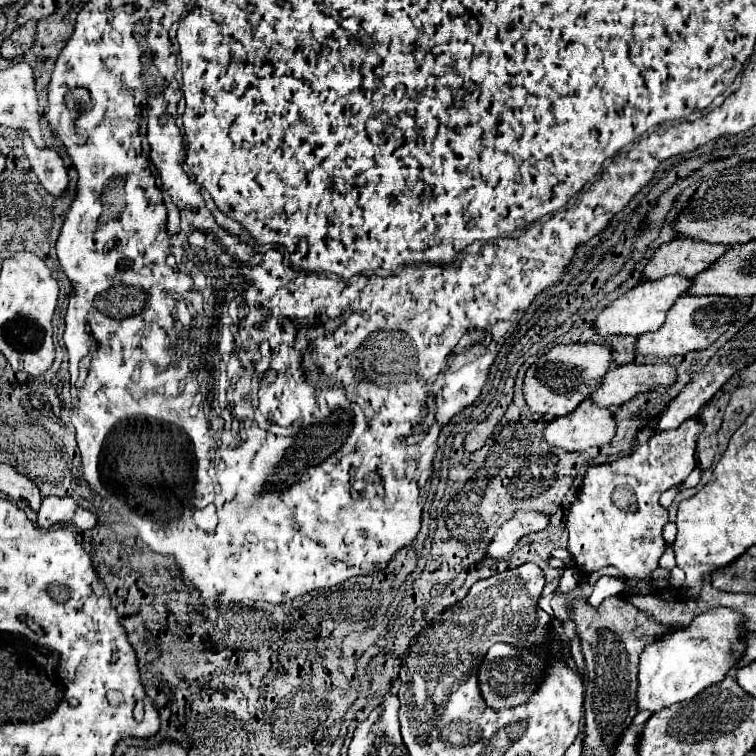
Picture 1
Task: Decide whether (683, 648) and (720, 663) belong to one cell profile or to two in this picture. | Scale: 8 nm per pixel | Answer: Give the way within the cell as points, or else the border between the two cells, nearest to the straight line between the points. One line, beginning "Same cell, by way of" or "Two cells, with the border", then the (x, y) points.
Same cell, by way of (702, 654)

